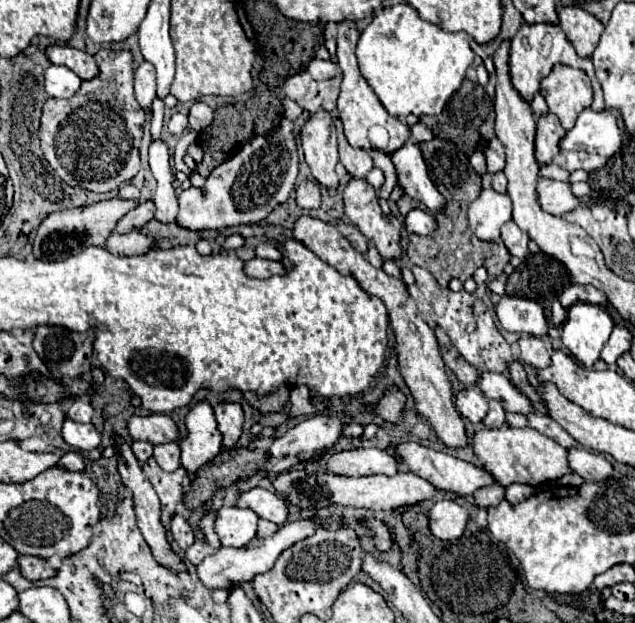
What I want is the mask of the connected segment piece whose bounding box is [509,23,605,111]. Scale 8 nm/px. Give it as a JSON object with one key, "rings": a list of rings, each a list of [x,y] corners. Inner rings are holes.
{"rings":[[[539,23],[539,25],[523,25],[517,35],[513,37],[511,41],[511,51],[509,51],[509,77],[511,77],[511,83],[513,87],[517,89],[517,93],[521,95],[521,99],[525,99],[527,103],[531,103],[535,99],[535,95],[539,93],[541,89],[541,79],[545,79],[553,65],[557,63],[563,63],[563,65],[571,65],[571,67],[581,67],[589,79],[591,79],[591,85],[593,88],[593,109],[601,111],[605,107],[603,103],[603,93],[601,93],[601,85],[595,77],[595,69],[593,69],[593,63],[589,57],[577,57],[573,45],[567,41],[565,33],[561,31],[559,25],[545,25],[545,23]]]}

